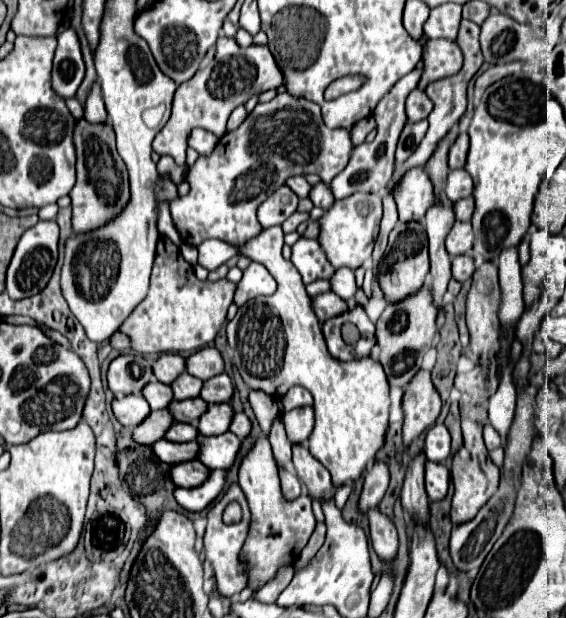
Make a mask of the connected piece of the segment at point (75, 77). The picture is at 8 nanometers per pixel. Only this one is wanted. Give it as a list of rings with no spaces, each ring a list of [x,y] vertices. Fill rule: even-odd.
[[[72,28],[58,36],[58,48],[52,66],[52,88],[58,96],[68,100],[84,78],[84,62],[80,54],[80,42]]]

